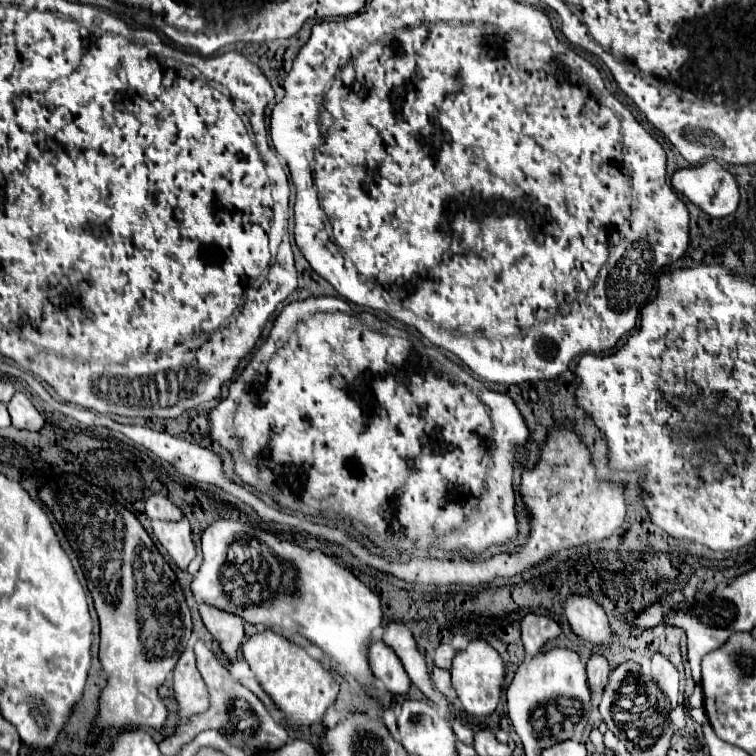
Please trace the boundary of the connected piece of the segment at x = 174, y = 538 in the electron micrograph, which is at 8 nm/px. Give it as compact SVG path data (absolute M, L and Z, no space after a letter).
M186 518L180 522L166 522L166 520L152 520L152 530L158 538L158 542L166 548L166 552L172 556L178 568L186 570L192 558L196 556L196 550L192 548L192 536L190 536L190 524Z

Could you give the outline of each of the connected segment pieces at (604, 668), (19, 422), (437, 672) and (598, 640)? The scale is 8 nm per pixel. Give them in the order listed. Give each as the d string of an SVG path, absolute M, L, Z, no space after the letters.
M590 656L588 664L586 664L586 674L588 674L588 686L592 692L594 702L598 702L604 694L604 688L608 686L608 674L610 674L610 666L608 660L604 656Z
M22 392L14 394L14 398L8 404L8 412L12 418L12 426L18 430L40 432L44 426L44 418L38 414L34 404Z
M434 668L432 670L432 680L434 680L434 686L450 700L450 702L456 702L456 692L450 684L450 672L444 670L444 668Z
M578 594L570 596L564 614L570 622L572 632L584 638L586 642L606 646L606 648L612 644L612 628L608 616L602 610L602 606L596 604L592 598L578 596Z

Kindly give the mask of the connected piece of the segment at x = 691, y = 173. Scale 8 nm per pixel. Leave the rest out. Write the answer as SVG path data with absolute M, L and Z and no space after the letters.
M710 160L700 166L676 170L672 176L672 188L680 192L682 196L686 196L692 204L696 204L700 210L704 210L712 218L724 218L732 214L740 202L740 192L734 176L728 170L724 170L716 160Z

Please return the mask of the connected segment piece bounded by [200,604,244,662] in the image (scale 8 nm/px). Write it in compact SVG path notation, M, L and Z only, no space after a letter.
M200 604L200 616L204 620L204 626L208 632L218 640L222 652L230 662L236 662L238 648L244 640L244 624L238 616L232 616L228 612L222 612L214 606Z

